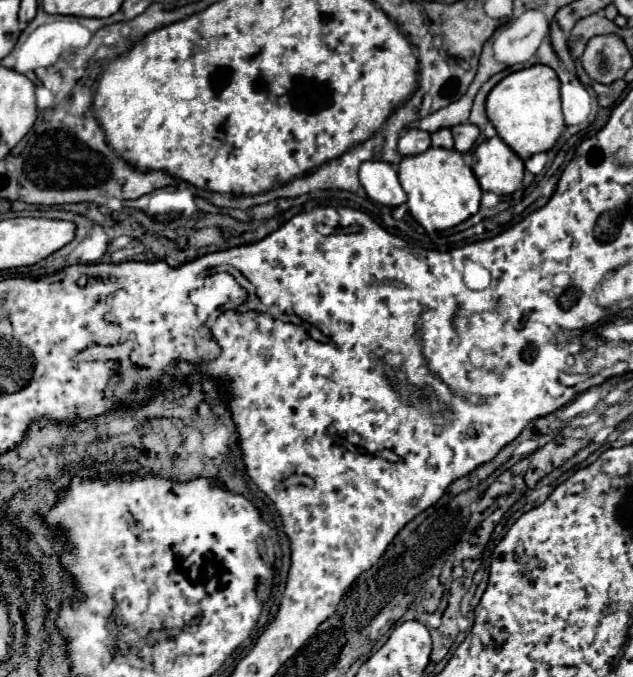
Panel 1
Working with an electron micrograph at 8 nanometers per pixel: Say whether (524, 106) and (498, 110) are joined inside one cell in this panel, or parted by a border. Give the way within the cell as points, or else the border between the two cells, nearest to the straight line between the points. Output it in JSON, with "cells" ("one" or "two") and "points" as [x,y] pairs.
{"cells":"one","points":[[511,106]]}

